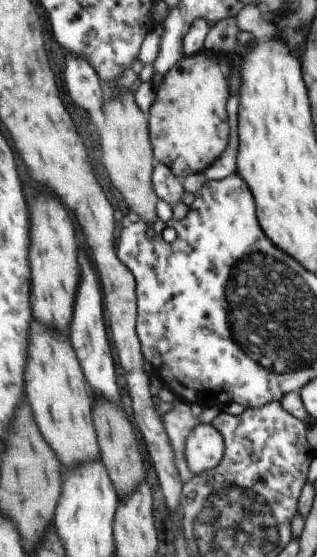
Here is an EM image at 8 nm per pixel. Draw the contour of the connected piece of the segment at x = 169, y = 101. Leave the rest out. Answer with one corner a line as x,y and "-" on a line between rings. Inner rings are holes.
205,48
193,56
183,56
167,72
165,80
159,86
155,84
155,100
147,114
153,152
159,164
169,166
183,180
189,174
201,174
227,146
225,100
229,98
229,64
225,56

